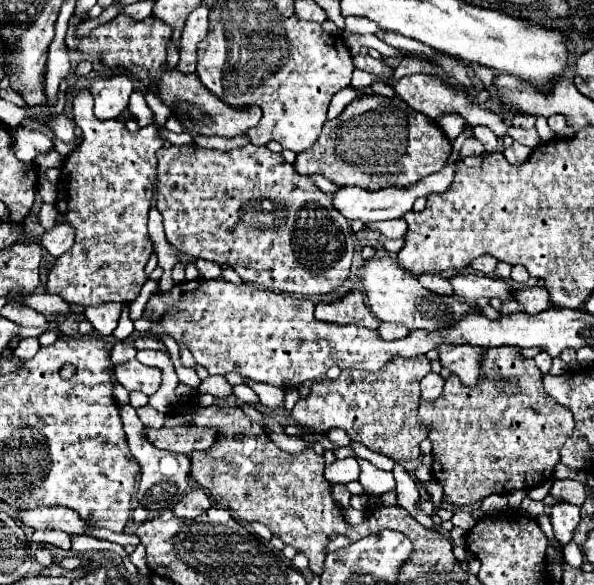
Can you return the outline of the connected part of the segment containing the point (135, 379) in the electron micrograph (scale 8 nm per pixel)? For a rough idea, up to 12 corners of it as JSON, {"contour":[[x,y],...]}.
{"contour":[[137,359],[113,367],[127,391],[153,395],[163,379],[157,367]]}

